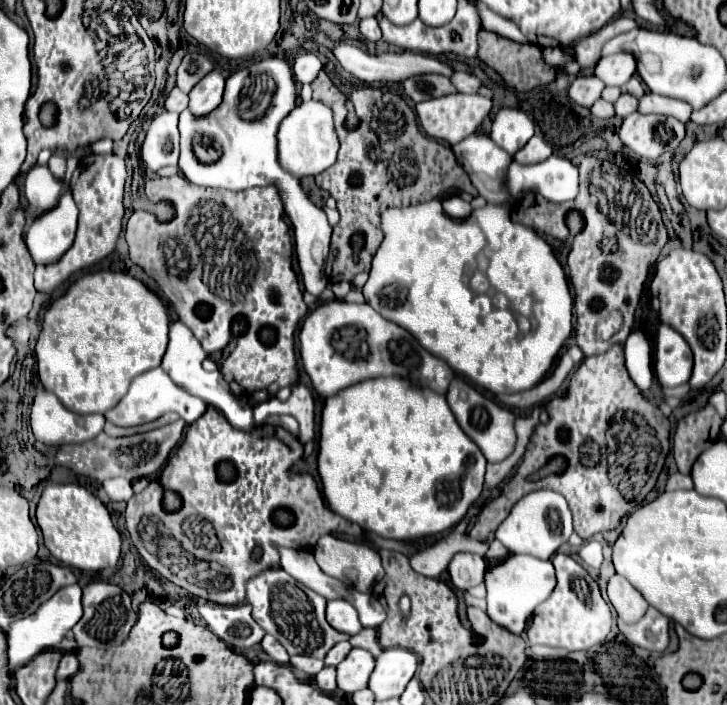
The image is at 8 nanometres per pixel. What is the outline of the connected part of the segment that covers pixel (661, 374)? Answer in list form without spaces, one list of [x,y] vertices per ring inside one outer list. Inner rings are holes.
[[[660,323],[654,339],[654,371],[662,387],[678,387],[690,381],[692,351],[688,341],[670,325]]]

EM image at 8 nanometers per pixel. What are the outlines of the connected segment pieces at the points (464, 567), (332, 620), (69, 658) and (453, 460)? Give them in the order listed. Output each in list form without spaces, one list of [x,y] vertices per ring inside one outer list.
[[[458,553],[448,565],[448,573],[456,589],[468,591],[484,581],[486,561],[476,553]]]
[[[342,599],[328,601],[326,619],[336,631],[342,631],[342,633],[348,633],[348,635],[356,635],[362,629],[356,609],[348,601],[342,601]]]
[[[64,653],[58,673],[56,673],[56,679],[70,679],[78,673],[78,669],[80,669],[80,663],[78,663],[76,653]]]
[[[402,379],[366,381],[324,403],[320,427],[318,473],[330,509],[384,539],[414,541],[440,535],[460,523],[468,507],[480,497],[486,457],[478,445],[458,427],[446,397],[422,387],[410,387]]]

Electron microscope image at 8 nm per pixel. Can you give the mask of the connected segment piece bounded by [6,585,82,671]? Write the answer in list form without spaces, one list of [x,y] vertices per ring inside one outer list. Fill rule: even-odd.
[[[68,585],[62,587],[54,597],[50,597],[50,601],[46,601],[36,613],[32,613],[26,619],[18,619],[10,625],[10,629],[6,631],[8,637],[8,667],[10,671],[20,669],[22,665],[26,665],[34,655],[38,655],[40,651],[46,649],[54,649],[64,635],[80,621],[82,617],[82,605],[80,605],[80,597],[82,597],[82,589],[78,585]]]

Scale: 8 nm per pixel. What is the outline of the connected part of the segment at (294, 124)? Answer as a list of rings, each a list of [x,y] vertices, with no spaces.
[[[318,101],[300,103],[280,125],[278,149],[280,149],[282,167],[300,179],[306,175],[314,177],[314,175],[326,171],[330,165],[334,165],[336,153],[338,153],[338,137],[334,131],[330,107],[326,107]]]

